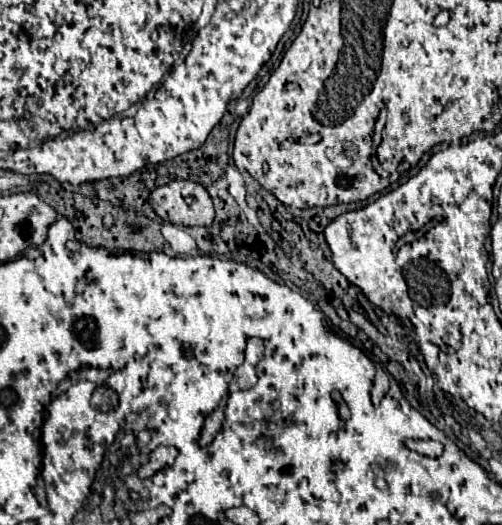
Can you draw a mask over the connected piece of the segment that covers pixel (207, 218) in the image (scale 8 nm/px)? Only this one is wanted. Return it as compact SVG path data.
M173 180L151 192L151 208L163 220L177 226L211 226L215 218L207 190L197 182Z

